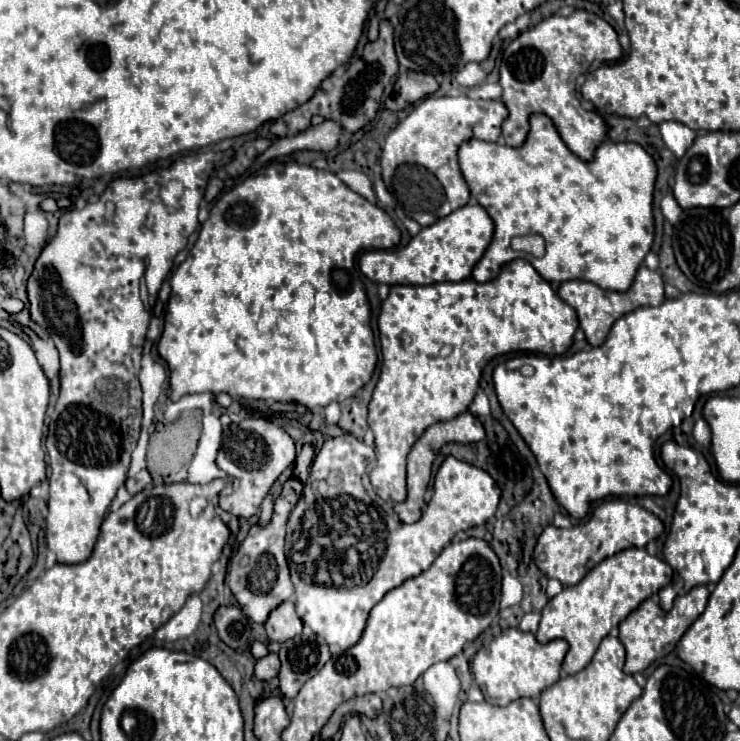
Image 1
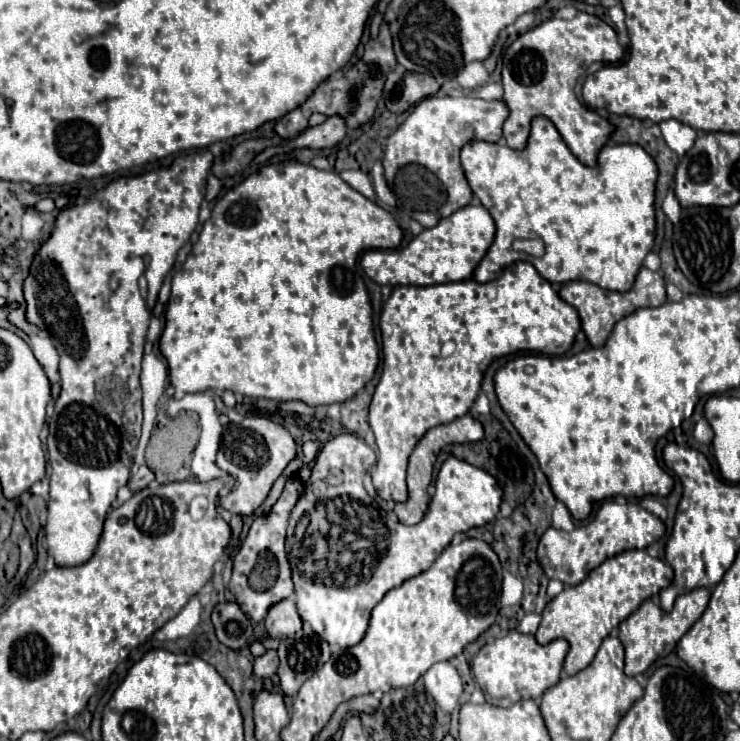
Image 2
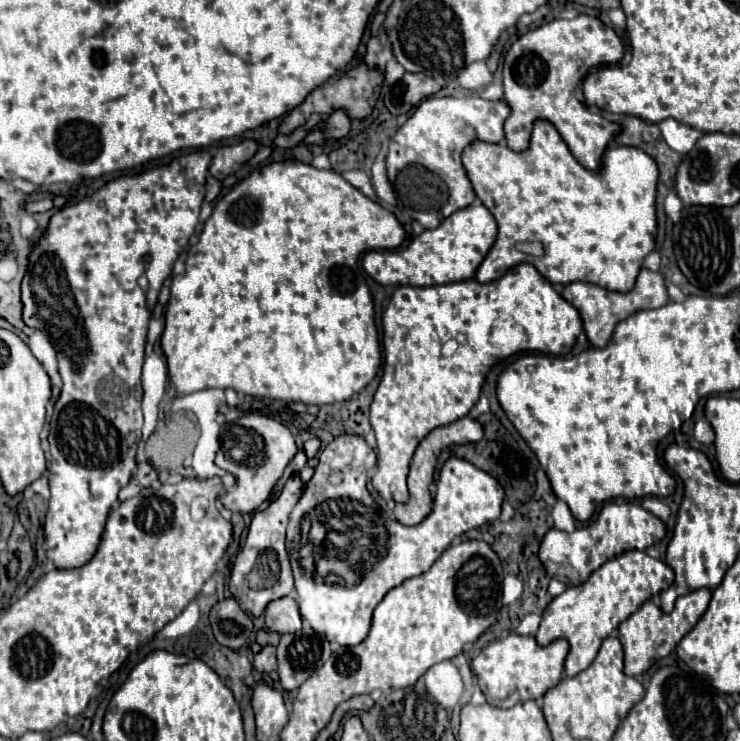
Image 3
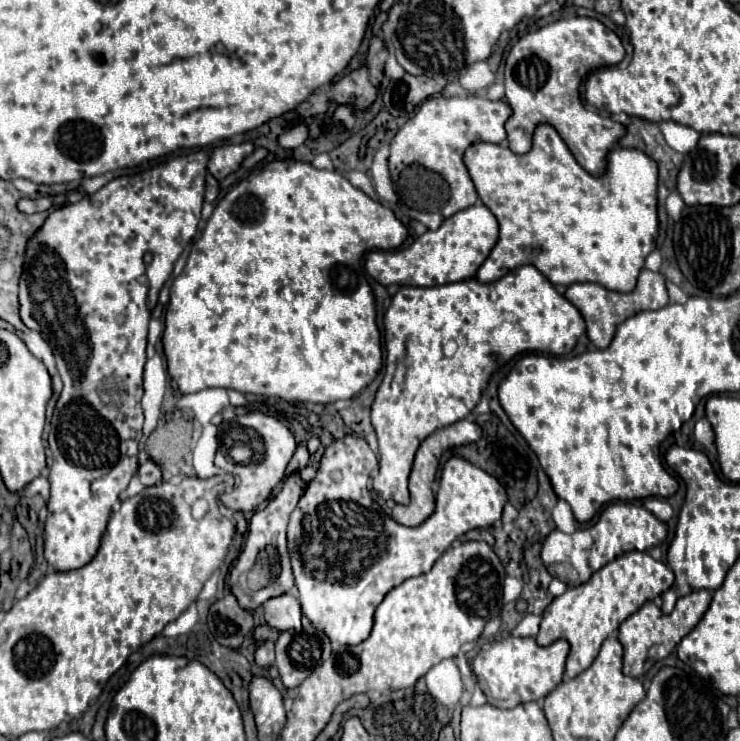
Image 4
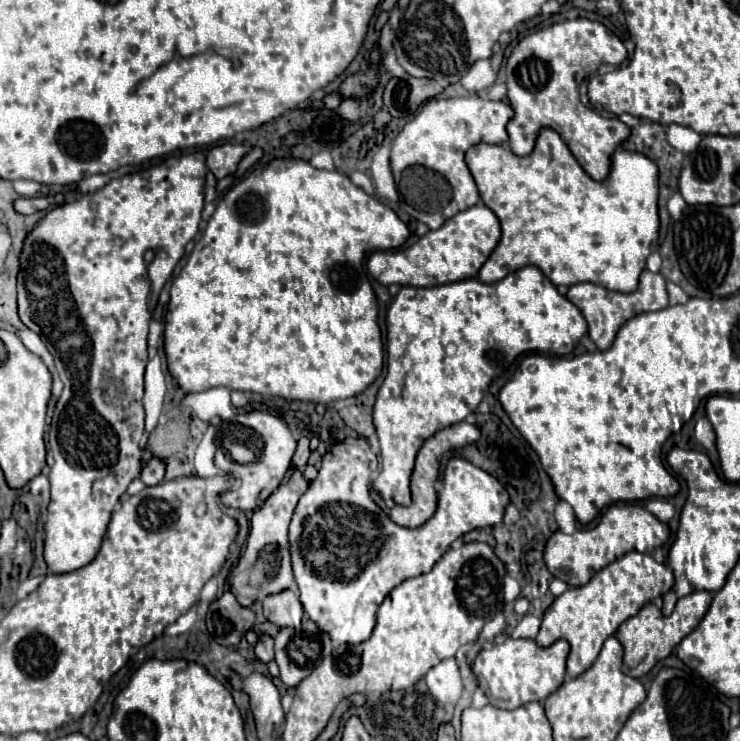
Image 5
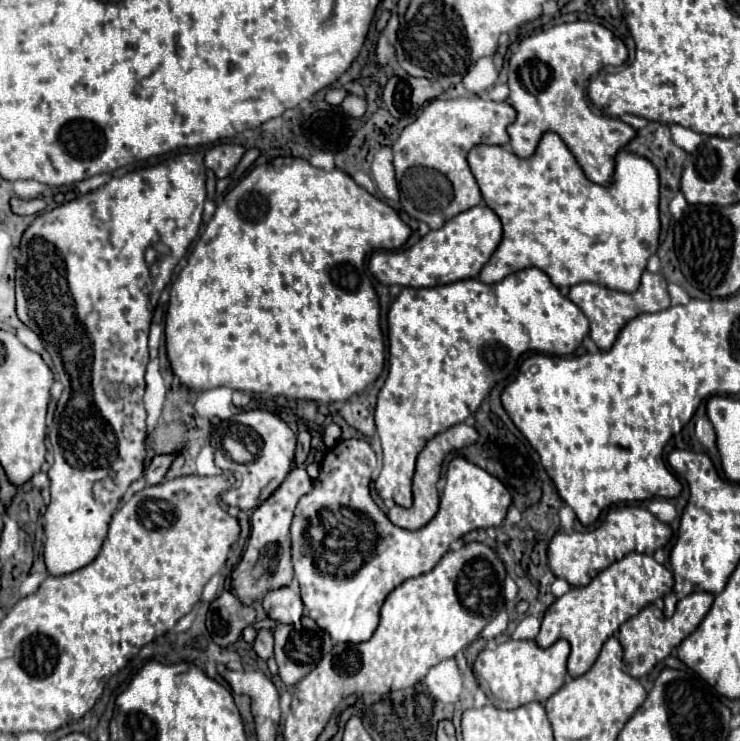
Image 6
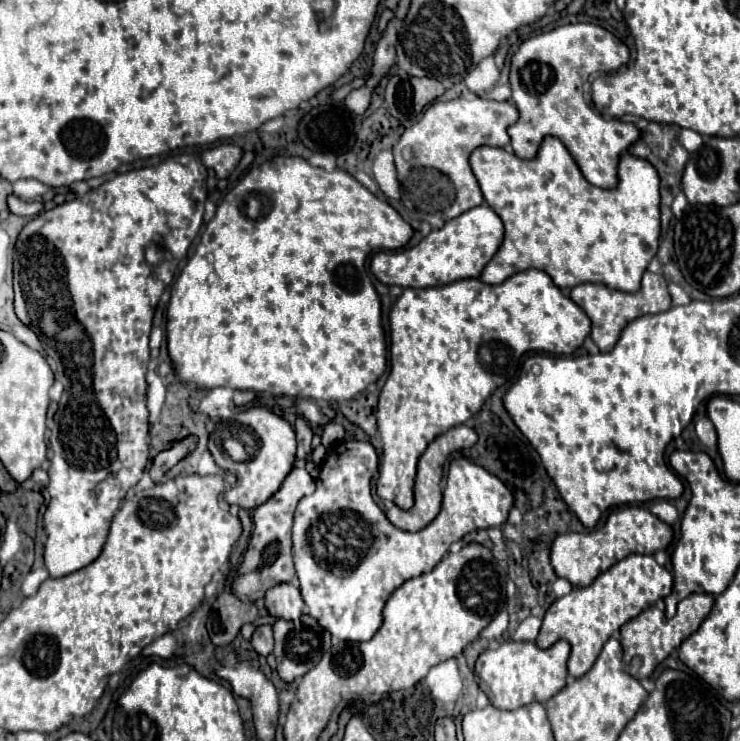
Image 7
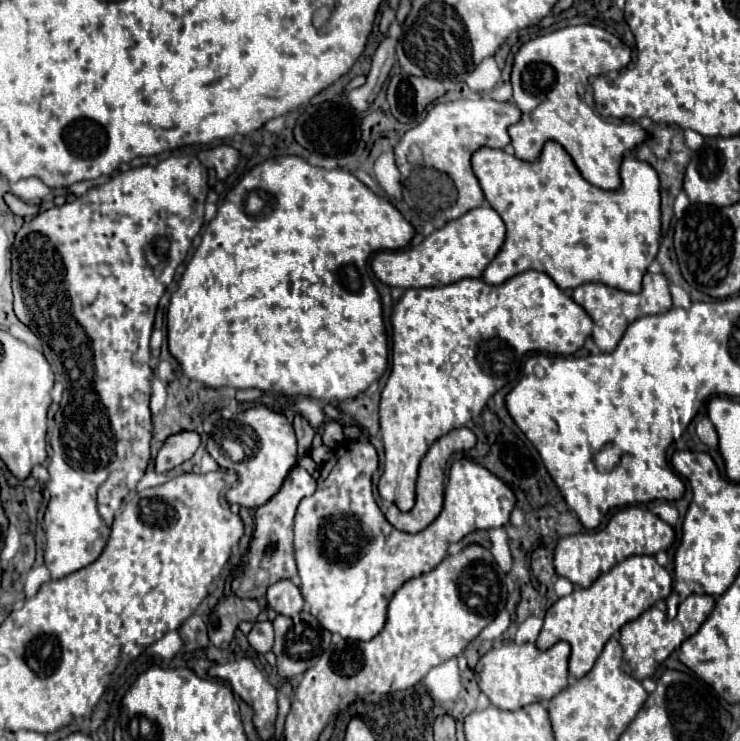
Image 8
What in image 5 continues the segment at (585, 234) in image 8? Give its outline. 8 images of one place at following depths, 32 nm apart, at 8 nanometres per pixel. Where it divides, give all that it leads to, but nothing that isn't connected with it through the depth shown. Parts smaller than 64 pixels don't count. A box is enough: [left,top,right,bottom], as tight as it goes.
[466,128,658,292]

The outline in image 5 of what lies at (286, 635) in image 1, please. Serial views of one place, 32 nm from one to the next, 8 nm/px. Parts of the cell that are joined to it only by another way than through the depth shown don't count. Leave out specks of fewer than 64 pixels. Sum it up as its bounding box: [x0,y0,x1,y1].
[262,590,302,628]

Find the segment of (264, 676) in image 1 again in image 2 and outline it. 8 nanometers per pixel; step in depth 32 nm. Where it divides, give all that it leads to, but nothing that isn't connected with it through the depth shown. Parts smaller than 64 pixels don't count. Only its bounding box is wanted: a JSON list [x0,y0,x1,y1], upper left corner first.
[254,650,280,678]

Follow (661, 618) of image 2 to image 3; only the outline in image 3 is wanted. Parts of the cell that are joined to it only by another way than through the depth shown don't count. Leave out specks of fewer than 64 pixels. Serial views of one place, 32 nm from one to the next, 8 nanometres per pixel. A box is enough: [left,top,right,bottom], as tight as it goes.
[618,588,712,676]

